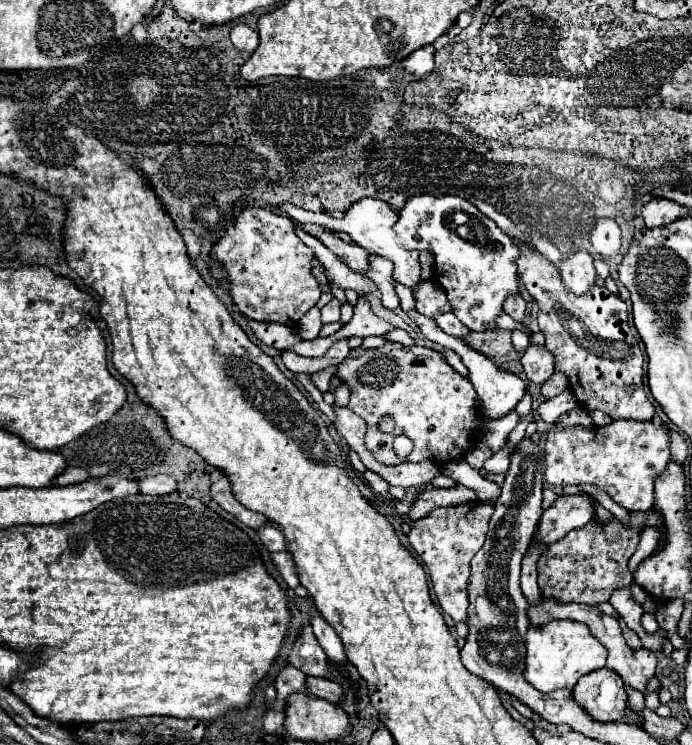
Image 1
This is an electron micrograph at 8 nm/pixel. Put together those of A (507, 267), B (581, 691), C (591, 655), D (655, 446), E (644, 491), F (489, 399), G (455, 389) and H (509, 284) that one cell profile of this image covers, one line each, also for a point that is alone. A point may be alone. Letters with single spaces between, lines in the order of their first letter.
A H
B
C
D E
F
G

